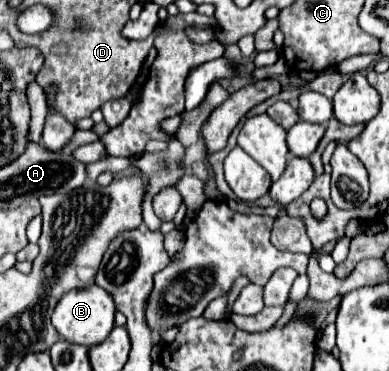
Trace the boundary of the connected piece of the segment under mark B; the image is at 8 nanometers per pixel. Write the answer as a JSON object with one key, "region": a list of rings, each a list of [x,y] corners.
{"region":[[[92,284],[82,290],[70,290],[60,298],[60,302],[56,304],[54,314],[52,314],[52,326],[68,342],[82,344],[82,346],[94,346],[94,344],[104,342],[108,338],[108,334],[112,332],[114,312],[116,312],[116,304],[114,304],[112,296],[104,288]]]}

